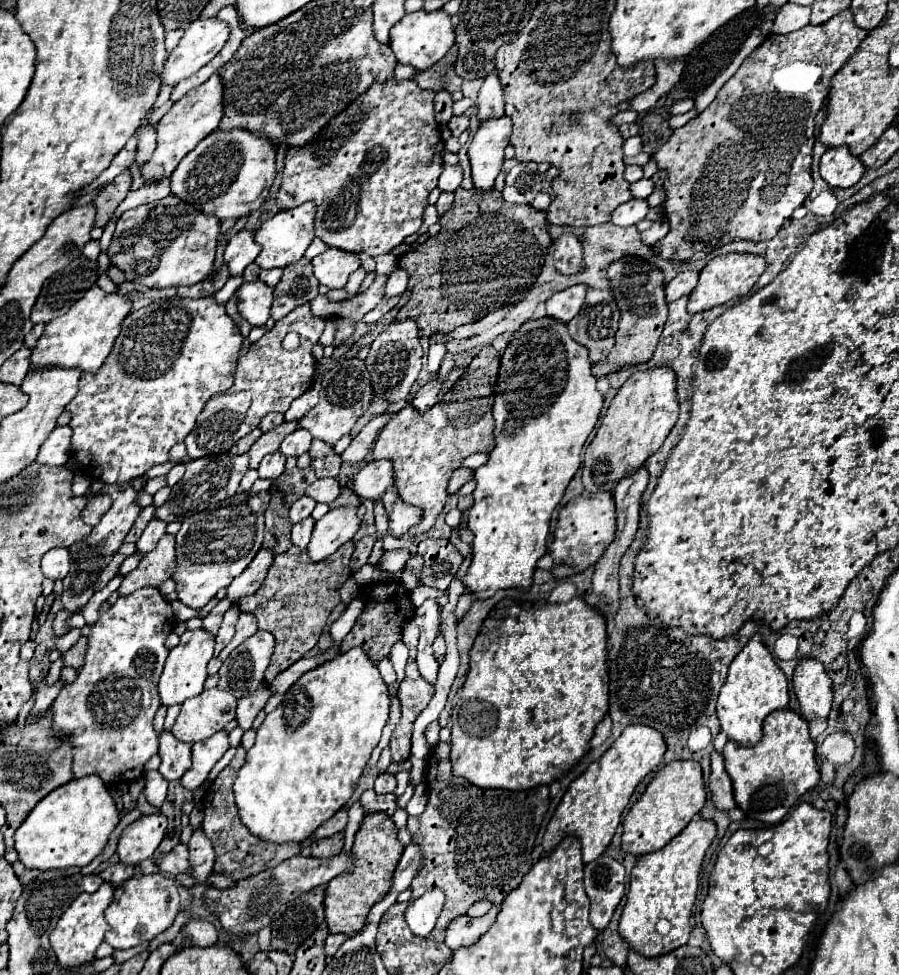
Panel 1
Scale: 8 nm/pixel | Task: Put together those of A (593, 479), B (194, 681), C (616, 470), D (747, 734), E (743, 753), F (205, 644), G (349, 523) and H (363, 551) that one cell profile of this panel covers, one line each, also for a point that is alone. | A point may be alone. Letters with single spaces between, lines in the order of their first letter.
A C
B F
D
E
G
H

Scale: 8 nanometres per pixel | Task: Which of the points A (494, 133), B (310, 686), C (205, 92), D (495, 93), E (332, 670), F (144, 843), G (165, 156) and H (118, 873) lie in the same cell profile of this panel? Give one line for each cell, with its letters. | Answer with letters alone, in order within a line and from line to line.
A
B E
C G
D
F
H

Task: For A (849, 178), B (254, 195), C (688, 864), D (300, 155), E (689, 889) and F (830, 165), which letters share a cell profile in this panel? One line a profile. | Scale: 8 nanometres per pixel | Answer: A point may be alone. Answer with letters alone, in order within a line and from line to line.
A F
B
C E
D

